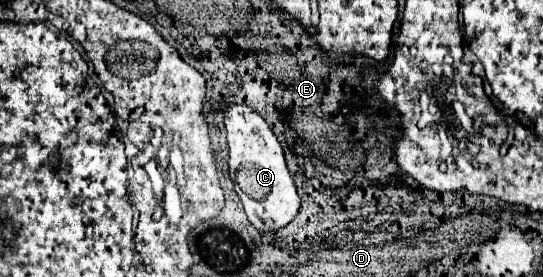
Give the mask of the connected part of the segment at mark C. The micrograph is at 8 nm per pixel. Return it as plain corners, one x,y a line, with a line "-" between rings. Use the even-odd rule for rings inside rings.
231,105
225,111
225,127
229,145
229,177
235,183
235,191
245,205
251,225
261,233
271,233
289,225
299,213
301,203
277,137
263,117
245,105

